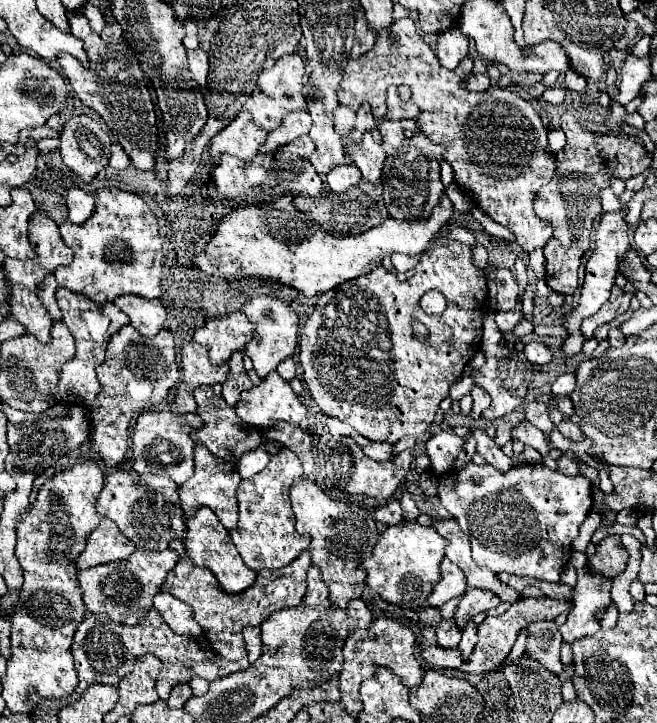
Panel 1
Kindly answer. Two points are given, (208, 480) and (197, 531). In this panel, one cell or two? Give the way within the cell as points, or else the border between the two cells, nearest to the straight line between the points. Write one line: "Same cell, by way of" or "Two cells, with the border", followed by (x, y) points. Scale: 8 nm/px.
Two cells, with the border (186, 518), (194, 516), (199, 508), (210, 508), (218, 516), (220, 523), (222, 523), (222, 525), (229, 532)

